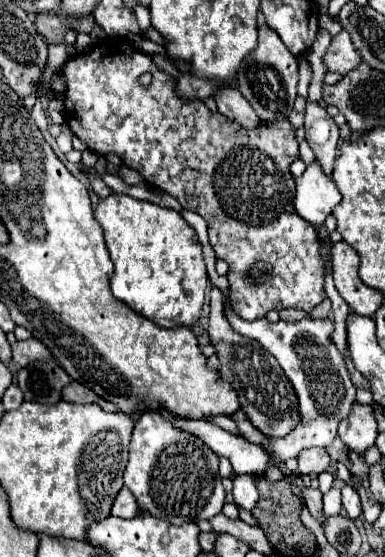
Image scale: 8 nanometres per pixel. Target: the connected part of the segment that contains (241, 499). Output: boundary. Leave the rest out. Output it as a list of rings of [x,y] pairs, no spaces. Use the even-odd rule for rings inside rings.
[[[250,473],[250,475],[236,475],[234,477],[234,501],[236,505],[244,507],[244,509],[252,509],[258,501],[258,487],[256,487],[256,481],[258,481],[258,473]]]

